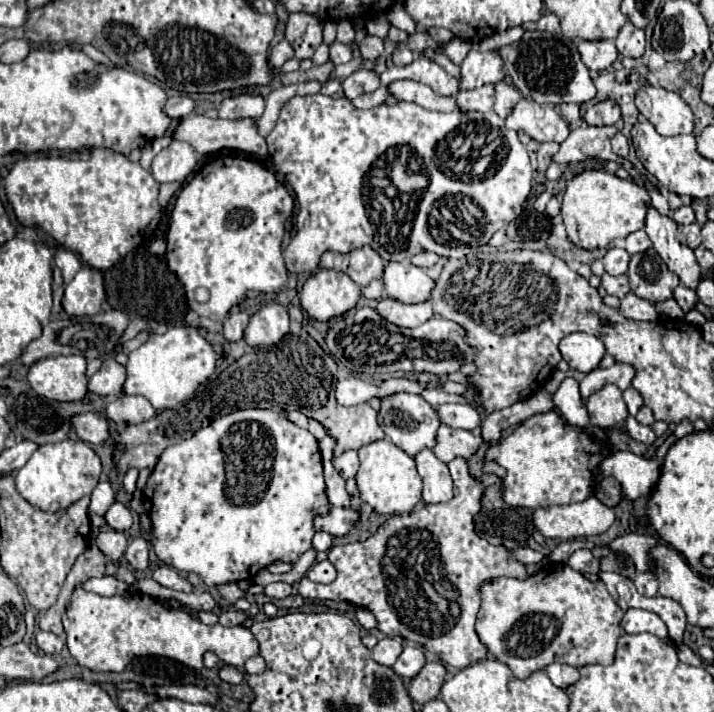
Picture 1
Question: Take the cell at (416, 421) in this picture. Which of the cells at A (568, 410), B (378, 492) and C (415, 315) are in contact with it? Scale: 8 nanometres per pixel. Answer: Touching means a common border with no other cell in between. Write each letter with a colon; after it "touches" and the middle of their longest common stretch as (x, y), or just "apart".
A: apart
B: touches (399, 447)
C: apart

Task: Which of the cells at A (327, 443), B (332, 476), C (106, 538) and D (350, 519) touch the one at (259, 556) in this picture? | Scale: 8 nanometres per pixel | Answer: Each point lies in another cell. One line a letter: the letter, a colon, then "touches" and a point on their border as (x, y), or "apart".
A: touches (321, 457)
B: touches (327, 496)
C: apart
D: touches (319, 515)

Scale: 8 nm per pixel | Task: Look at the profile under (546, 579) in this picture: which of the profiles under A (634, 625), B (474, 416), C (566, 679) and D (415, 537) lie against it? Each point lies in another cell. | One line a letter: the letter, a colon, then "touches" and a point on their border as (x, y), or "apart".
A: touches (620, 622)
B: apart
C: touches (561, 662)
D: touches (480, 604)

